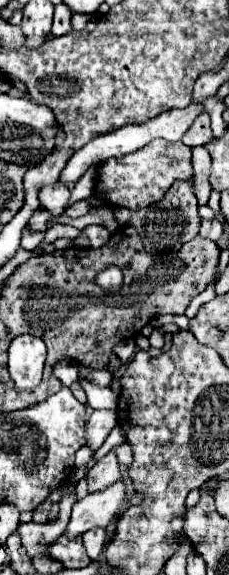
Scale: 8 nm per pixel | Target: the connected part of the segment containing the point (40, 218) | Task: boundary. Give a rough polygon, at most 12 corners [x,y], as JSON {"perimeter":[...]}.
{"perimeter":[[42,208],[30,218],[32,230],[46,230],[46,222],[52,218]]}

